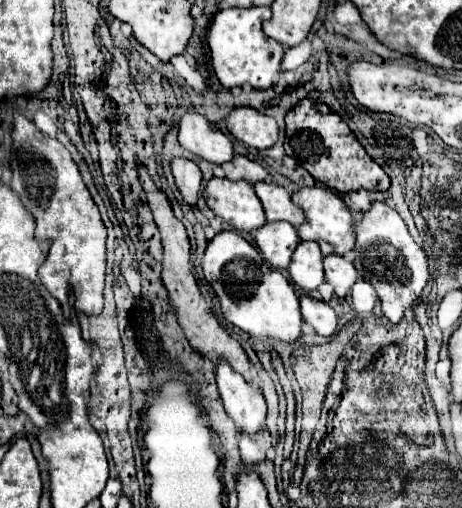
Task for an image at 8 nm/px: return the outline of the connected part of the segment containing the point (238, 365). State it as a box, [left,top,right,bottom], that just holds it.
[138,162,252,382]

